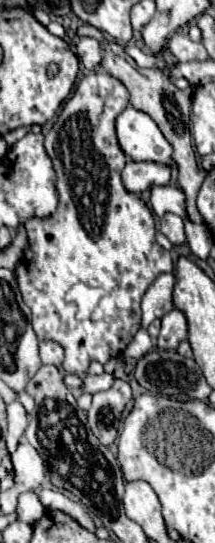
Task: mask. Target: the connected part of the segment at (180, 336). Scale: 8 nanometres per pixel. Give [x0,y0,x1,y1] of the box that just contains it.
[158,308,188,350]

